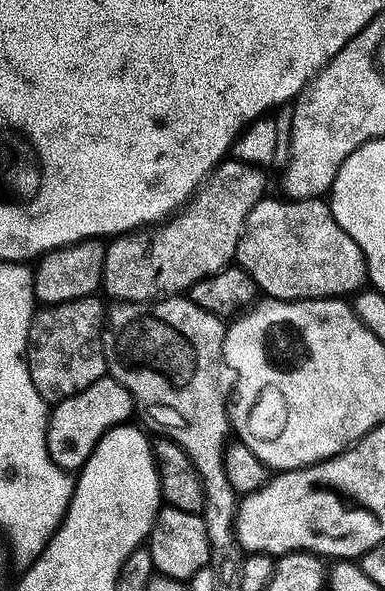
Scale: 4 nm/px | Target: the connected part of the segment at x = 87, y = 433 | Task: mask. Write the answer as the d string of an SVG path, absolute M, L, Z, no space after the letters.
M111 378L94 382L90 390L82 390L82 394L55 405L48 418L48 449L53 462L69 474L79 473L105 434L127 425L136 411L130 390Z

